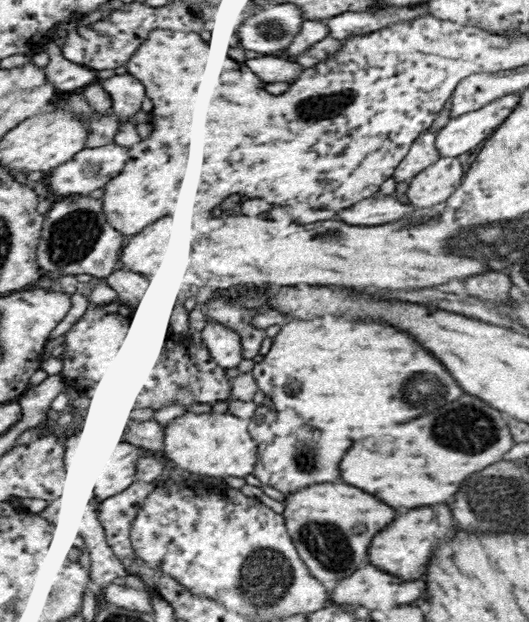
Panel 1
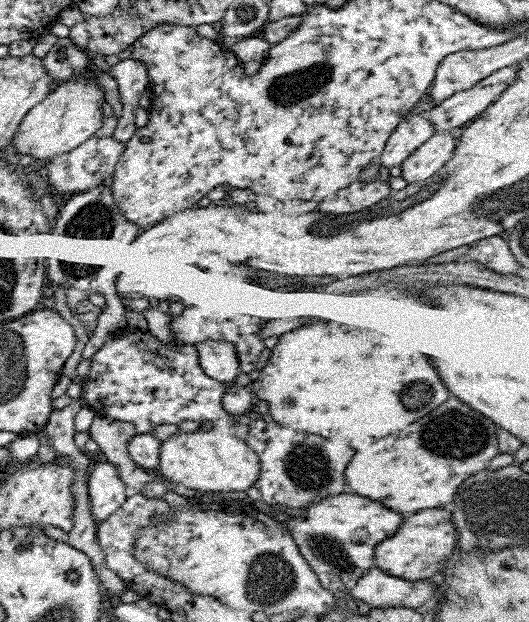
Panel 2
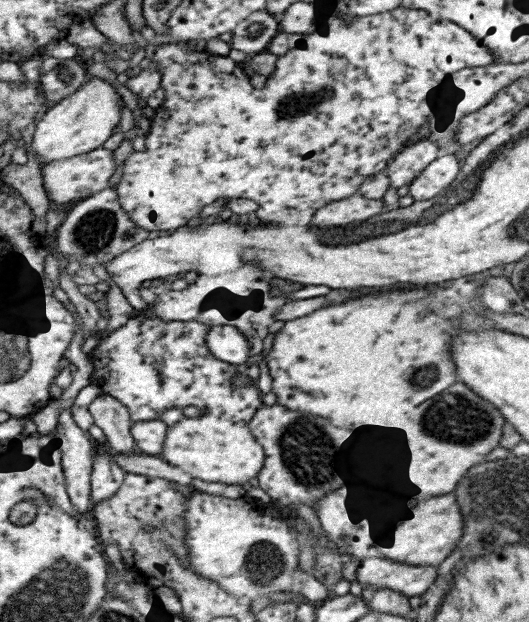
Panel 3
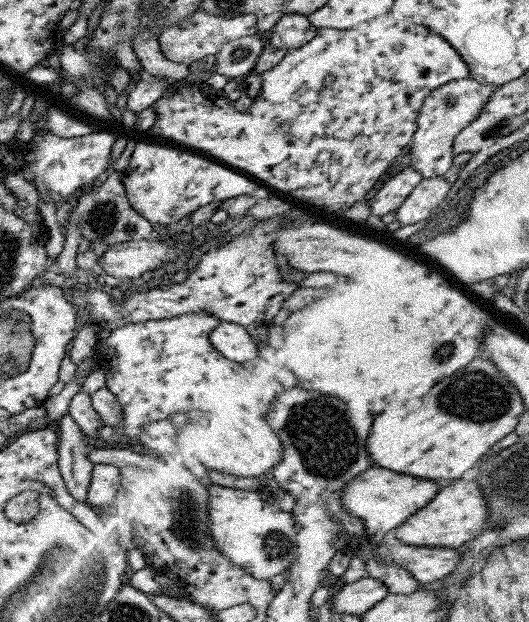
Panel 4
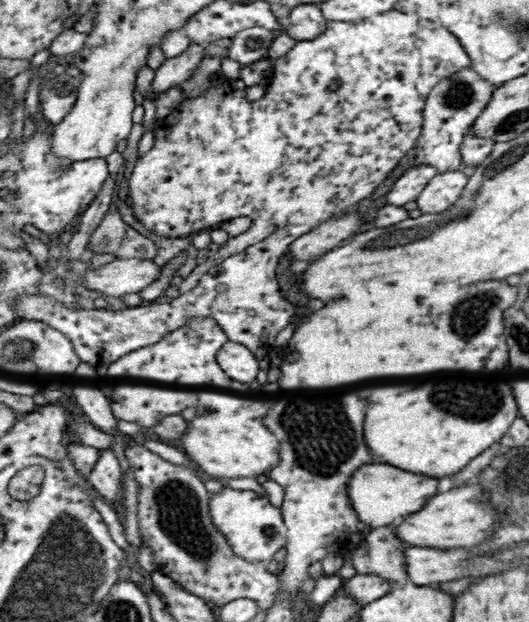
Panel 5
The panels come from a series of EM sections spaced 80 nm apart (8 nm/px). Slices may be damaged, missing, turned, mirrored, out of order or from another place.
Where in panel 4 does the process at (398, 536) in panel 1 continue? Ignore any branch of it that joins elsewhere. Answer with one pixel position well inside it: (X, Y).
(459, 515)

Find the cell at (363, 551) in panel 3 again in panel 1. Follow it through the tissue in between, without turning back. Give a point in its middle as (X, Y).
(330, 525)

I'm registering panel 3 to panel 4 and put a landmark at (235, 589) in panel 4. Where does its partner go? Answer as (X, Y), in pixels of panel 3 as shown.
(227, 599)

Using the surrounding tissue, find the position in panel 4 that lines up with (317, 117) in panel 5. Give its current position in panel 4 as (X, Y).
(304, 126)

